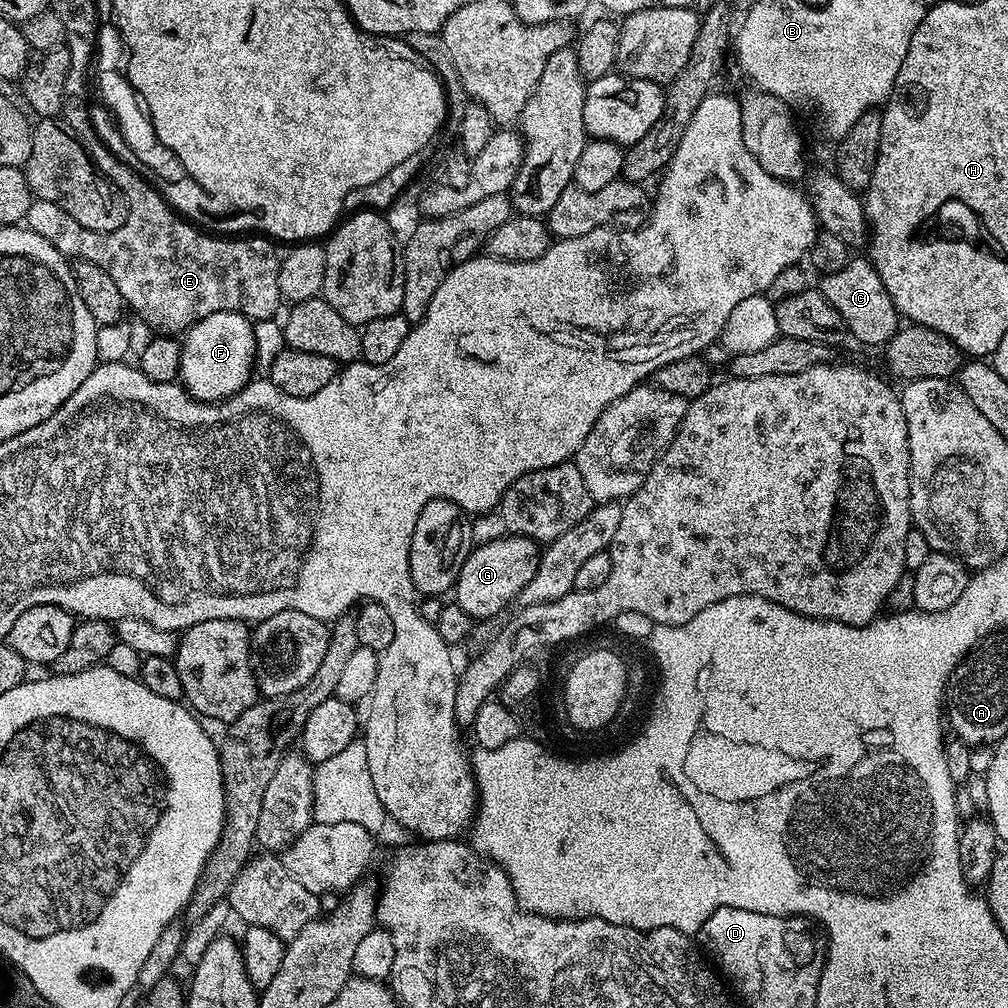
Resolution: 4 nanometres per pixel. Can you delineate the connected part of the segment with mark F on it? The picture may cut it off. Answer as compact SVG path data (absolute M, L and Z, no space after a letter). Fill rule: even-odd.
M237 312L210 314L183 333L178 380L194 400L225 400L250 383L255 362L256 329L253 321Z

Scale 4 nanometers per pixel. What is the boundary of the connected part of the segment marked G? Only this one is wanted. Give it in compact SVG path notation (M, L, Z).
M511 534L494 542L475 545L466 562L462 562L454 589L454 603L462 606L462 610L466 610L476 622L498 615L511 600L519 597L530 578L534 578L541 551L541 545L530 537Z

